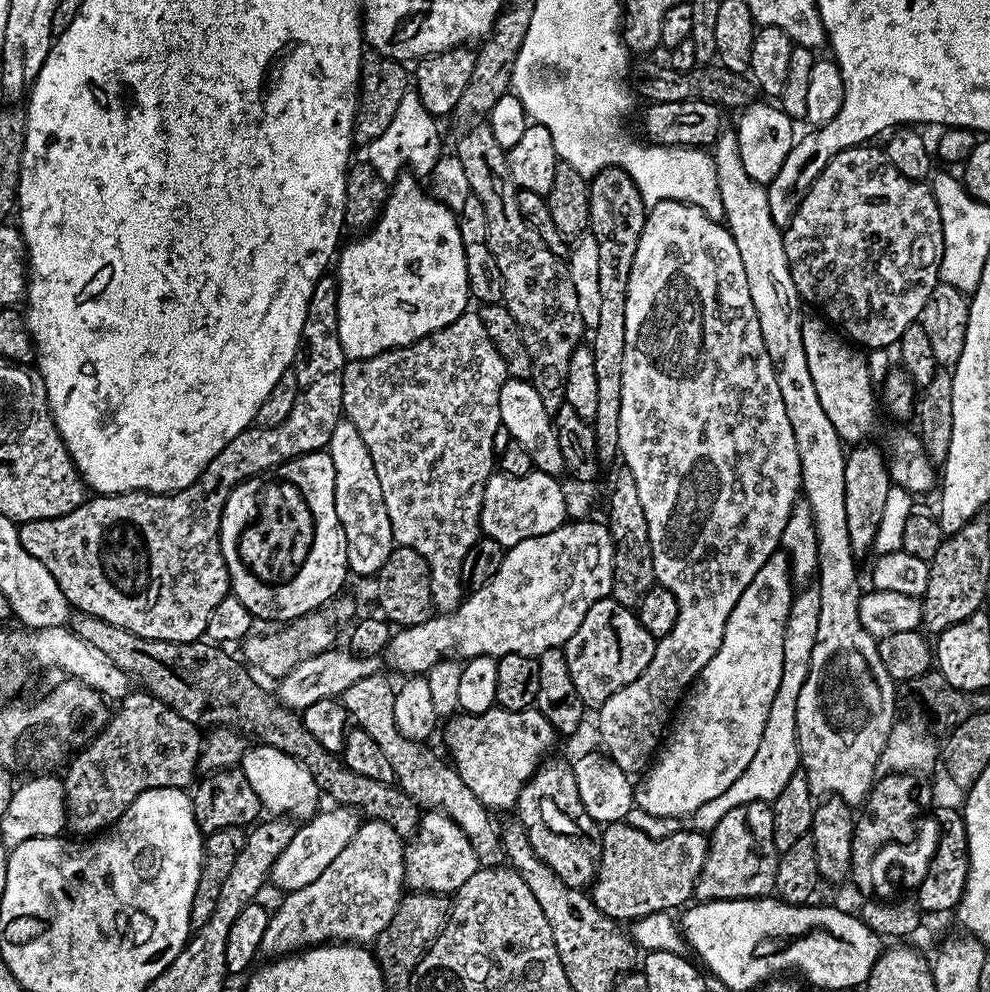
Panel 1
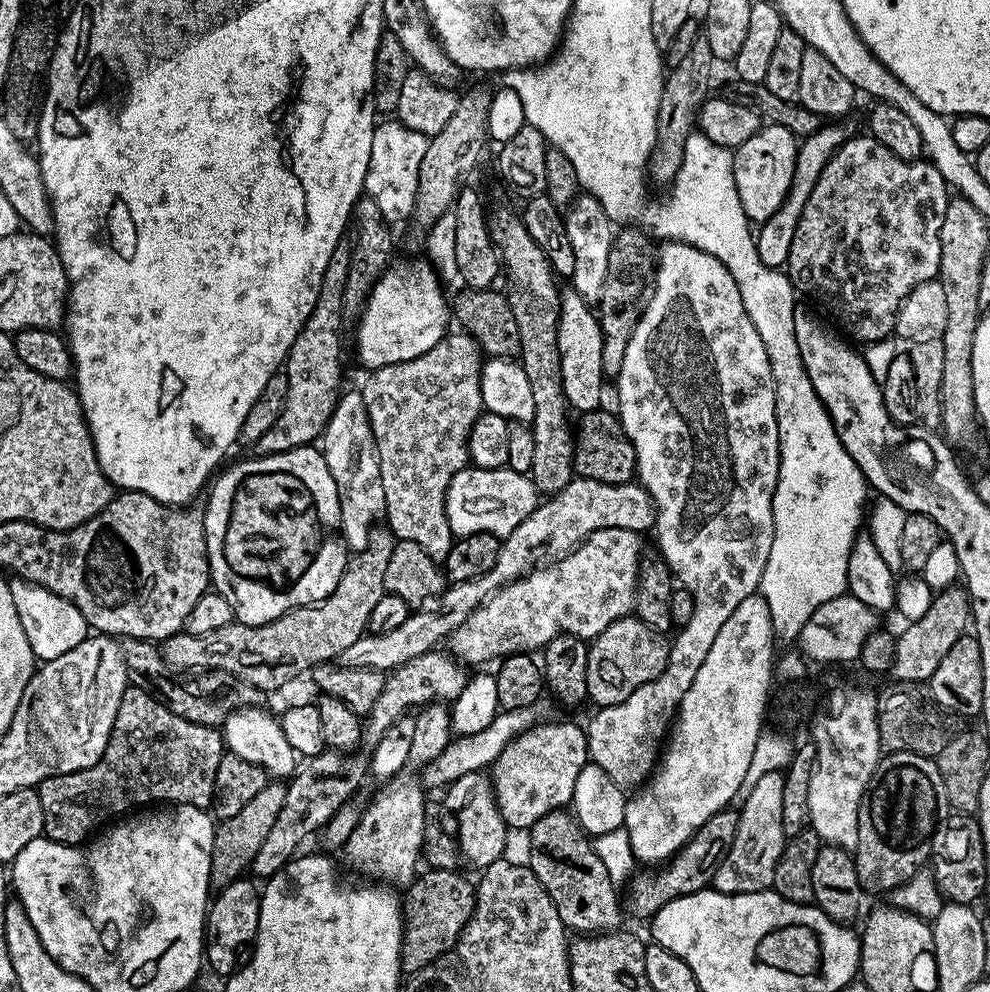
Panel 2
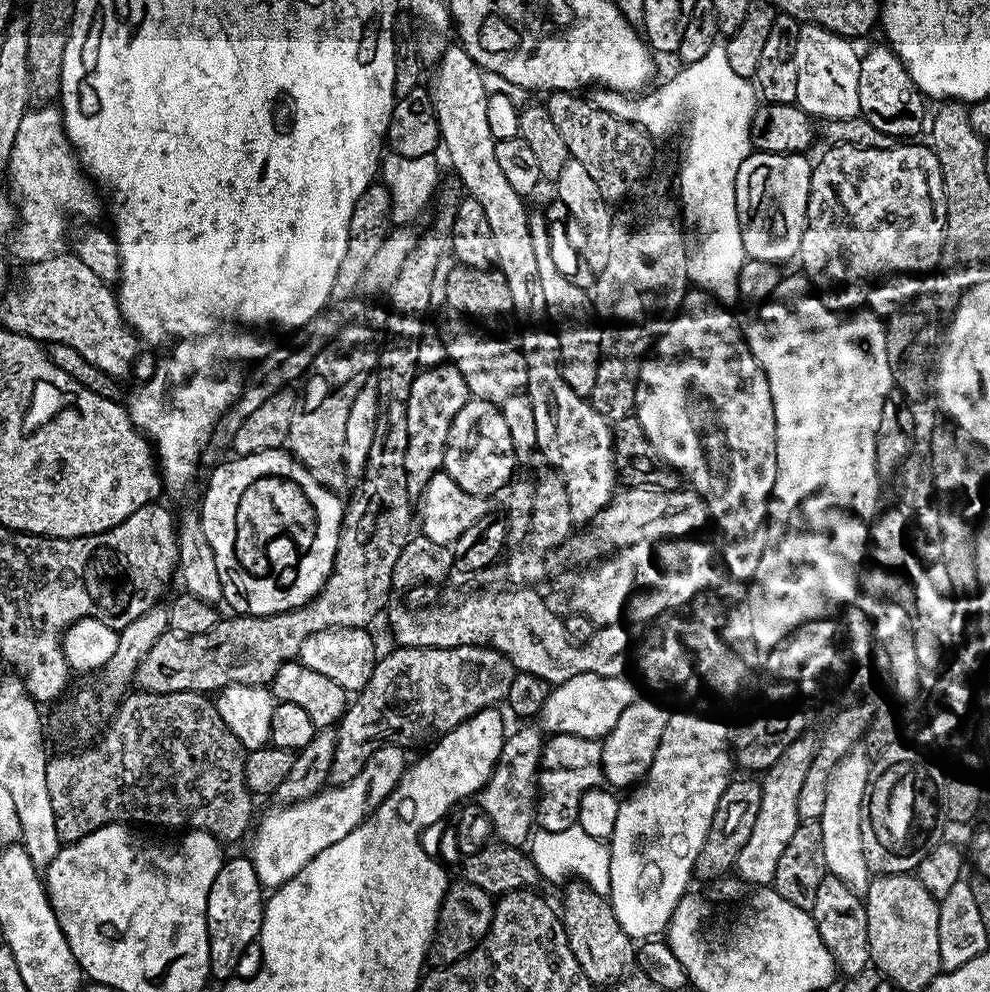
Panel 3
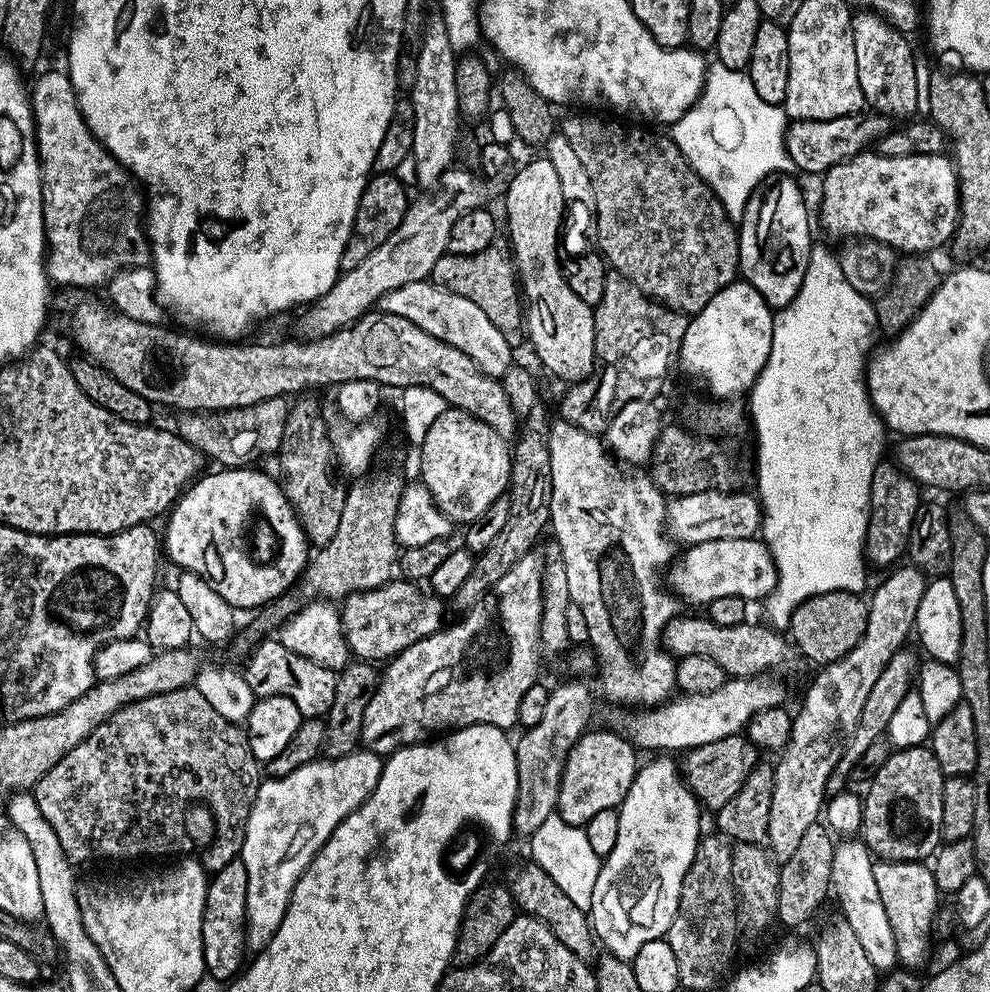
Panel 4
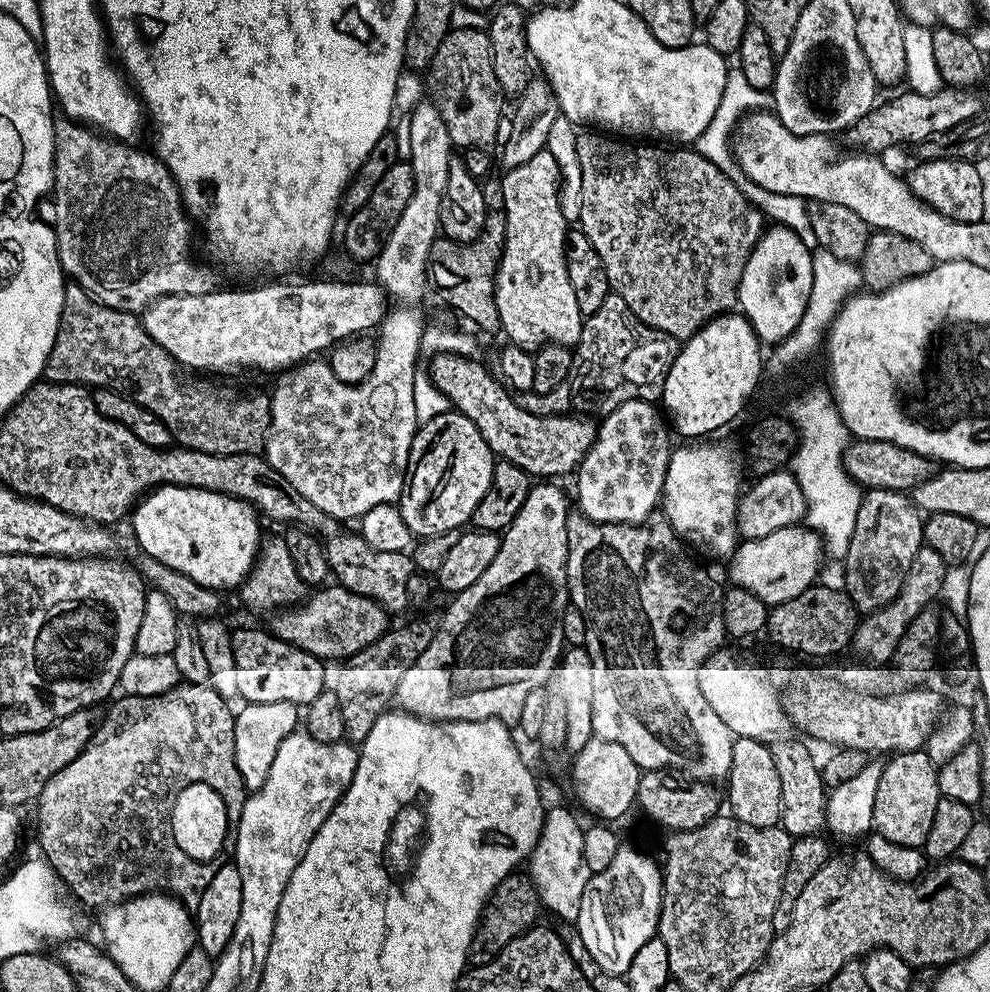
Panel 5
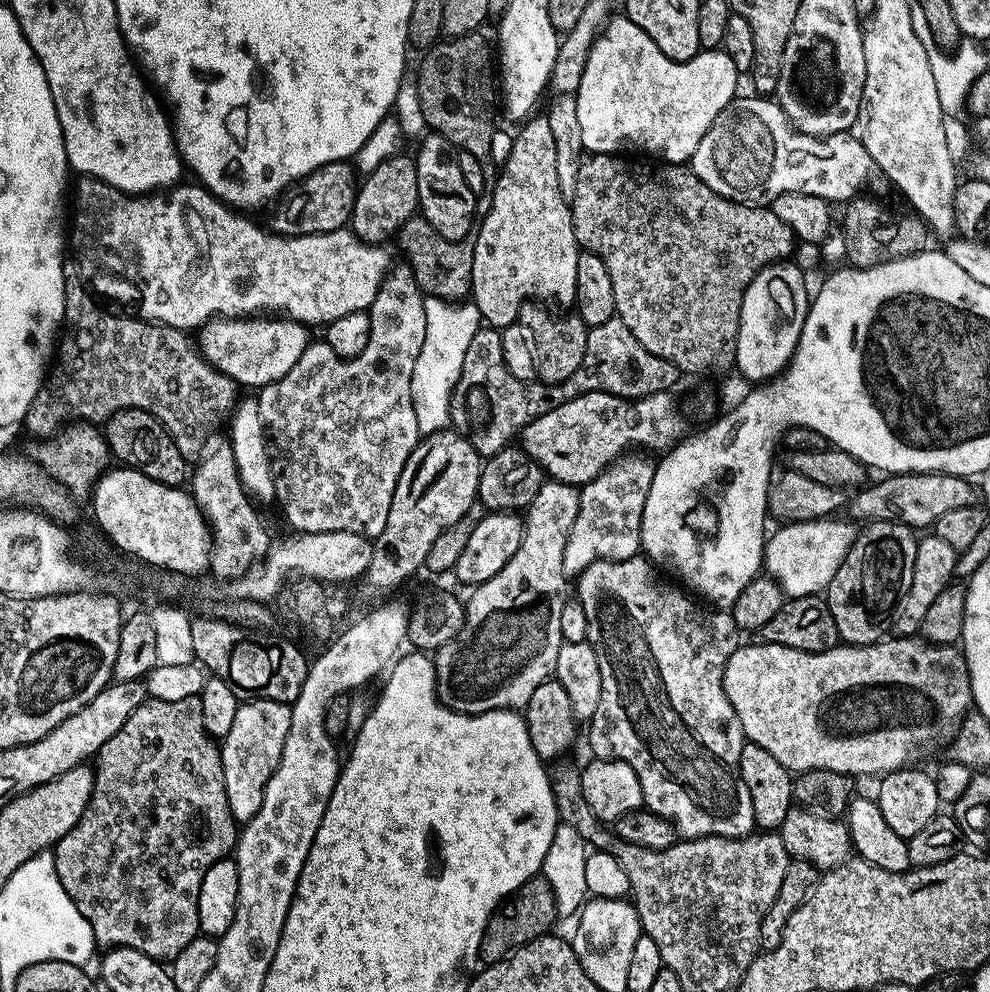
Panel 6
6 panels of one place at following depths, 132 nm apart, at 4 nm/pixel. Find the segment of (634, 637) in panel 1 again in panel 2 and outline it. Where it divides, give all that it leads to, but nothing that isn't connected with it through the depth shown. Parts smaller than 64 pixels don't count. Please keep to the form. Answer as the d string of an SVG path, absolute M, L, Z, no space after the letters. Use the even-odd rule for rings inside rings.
M629 614L615 620L588 644L587 699L600 708L626 702L626 698L630 698L630 694L634 694L638 686L658 678L658 674L666 670L669 647L670 640L665 633L646 626L646 622L637 620L635 615Z

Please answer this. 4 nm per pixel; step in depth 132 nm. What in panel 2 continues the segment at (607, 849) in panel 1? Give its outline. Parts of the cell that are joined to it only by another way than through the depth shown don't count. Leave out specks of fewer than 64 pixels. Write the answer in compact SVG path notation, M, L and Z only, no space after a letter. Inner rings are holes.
M736 810L715 812L696 831L696 835L687 840L672 855L671 860L655 870L644 870L641 876L638 876L638 874L633 875L630 880L632 893L628 896L629 902L632 903L633 914L651 918L655 916L656 912L667 900L672 900L675 896L685 896L686 894L705 891L714 878L722 858L726 858L726 854L734 842L734 834L738 834L739 817L739 811Z

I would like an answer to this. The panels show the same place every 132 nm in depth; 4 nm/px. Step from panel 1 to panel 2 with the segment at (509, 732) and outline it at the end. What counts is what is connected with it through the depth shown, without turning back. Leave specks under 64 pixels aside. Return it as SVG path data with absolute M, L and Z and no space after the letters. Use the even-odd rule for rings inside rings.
M537 722L512 739L490 768L496 805L509 829L531 829L538 818L571 805L574 782L589 760L588 734L581 725Z

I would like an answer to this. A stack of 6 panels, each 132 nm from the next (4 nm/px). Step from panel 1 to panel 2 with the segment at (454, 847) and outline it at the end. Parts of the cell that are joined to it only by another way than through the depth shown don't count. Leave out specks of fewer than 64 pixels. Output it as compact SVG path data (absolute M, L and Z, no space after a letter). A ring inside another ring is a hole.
M483 771L462 774L462 778L447 785L446 792L448 792L448 808L456 812L454 839L461 857L465 861L469 860L476 870L489 868L495 860L505 855L504 847L507 846L510 835L510 829L496 805L489 777Z

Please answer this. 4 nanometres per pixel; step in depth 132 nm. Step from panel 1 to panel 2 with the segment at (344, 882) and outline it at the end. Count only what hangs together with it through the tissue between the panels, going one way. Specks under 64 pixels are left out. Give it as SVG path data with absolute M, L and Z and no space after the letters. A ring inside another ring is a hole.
M401 774L389 781L388 790L382 793L368 809L360 812L360 821L354 826L350 838L344 844L342 855L348 859L348 864L354 871L364 875L361 877L371 878L373 881L383 882L388 886L397 886L396 884L407 886L416 879L418 875L416 863L421 863L424 851L424 826L426 823L425 789L419 783L417 784L408 777L408 774Z

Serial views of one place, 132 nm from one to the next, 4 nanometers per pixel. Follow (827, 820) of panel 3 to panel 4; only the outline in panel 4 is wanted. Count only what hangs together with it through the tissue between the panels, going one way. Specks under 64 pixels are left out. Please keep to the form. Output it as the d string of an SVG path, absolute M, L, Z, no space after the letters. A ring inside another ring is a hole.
M844 838L836 844L832 883L834 900L840 903L842 919L850 922L854 935L862 941L870 962L877 973L887 974L897 967L898 946L894 946L894 930L890 930L890 918L886 918L886 906L882 906L882 894L878 894L878 885L874 882L872 869L874 857L868 851L863 839Z

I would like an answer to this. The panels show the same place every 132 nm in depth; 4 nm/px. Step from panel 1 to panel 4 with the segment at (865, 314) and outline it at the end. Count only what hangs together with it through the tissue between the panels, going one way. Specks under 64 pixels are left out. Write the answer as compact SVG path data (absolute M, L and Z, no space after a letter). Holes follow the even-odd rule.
M865 150L823 173L820 224L832 236L889 244L900 254L932 254L956 235L960 185L947 155L890 158Z

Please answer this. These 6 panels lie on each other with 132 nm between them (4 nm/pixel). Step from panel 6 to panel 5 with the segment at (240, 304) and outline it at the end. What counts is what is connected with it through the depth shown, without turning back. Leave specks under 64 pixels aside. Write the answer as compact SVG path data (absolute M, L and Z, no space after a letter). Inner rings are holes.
M63 118L64 120L57 119L55 121L56 129L54 130L54 162L52 163L52 187L50 189L50 201L52 200L52 204L48 204L49 202L44 202L39 205L38 212L41 217L47 223L51 224L53 232L56 234L56 253L58 254L58 258L60 259L60 267L64 269L65 277L71 278L75 283L82 285L85 292L88 293L89 296L100 301L101 304L107 306L107 308L113 308L114 310L122 310L123 312L135 312L137 314L143 313L144 309L148 307L149 304L154 300L160 300L164 296L205 296L207 292L213 291L214 284L212 284L212 272L213 269L211 267L203 268L200 264L195 264L192 261L192 228L194 232L194 224L190 219L187 212L184 211L184 202L180 198L180 191L178 190L178 186L174 182L174 178L168 172L168 168L158 159L155 155L149 154L147 156L144 152L138 152L136 149L132 148L129 143L126 142L117 142L103 134L97 134L91 127L85 126L83 124L77 123L76 120L71 118Z

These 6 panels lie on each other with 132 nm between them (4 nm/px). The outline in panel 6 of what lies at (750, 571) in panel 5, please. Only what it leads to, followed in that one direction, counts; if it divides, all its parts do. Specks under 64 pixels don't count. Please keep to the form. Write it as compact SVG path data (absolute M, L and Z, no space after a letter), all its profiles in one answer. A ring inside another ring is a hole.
M840 518L788 522L780 526L773 536L771 533L767 537L762 568L773 580L780 583L785 597L823 593L834 574L838 574L838 566L842 566L850 546L856 541L858 528L847 519L836 519Z

